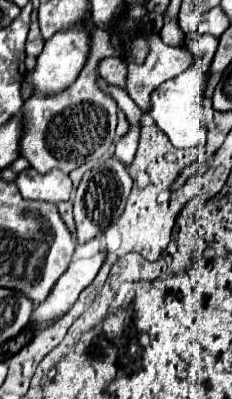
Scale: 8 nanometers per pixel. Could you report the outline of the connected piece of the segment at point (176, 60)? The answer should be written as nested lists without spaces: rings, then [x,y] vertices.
[[[146,34],[150,54],[142,66],[128,64],[128,96],[146,114],[150,110],[150,94],[166,80],[178,76],[192,66],[184,46],[166,46],[158,34]]]

